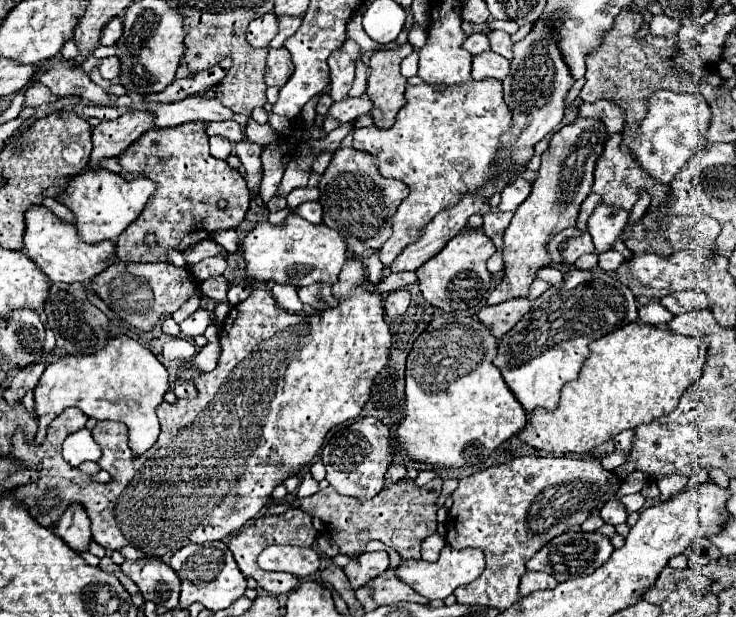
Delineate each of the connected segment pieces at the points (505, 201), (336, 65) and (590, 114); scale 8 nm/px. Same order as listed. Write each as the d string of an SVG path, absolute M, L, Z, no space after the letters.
M524 178L514 180L512 184L506 186L506 190L502 190L502 202L498 208L502 212L506 212L506 210L514 212L530 196L530 190L532 190L532 182L524 180Z
M346 40L340 50L330 54L328 58L330 78L332 78L330 96L334 100L342 100L348 96L348 90L352 88L352 82L354 82L354 68L358 58L360 58L360 46L352 40Z
M598 100L594 104L582 104L578 108L578 118L598 118L598 122L602 122L606 126L606 132L622 132L624 126L624 118L622 118L622 110L610 102L610 100Z

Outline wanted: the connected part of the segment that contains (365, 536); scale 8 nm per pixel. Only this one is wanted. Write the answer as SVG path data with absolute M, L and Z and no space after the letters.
M434 478L424 488L416 488L412 480L400 480L372 500L358 500L342 496L328 486L310 498L268 504L264 514L284 514L288 508L302 508L310 516L318 516L328 528L332 540L338 544L340 552L346 556L360 556L370 540L380 540L384 546L396 550L402 560L418 560L422 540L436 532L436 500L440 496L440 488L442 478Z

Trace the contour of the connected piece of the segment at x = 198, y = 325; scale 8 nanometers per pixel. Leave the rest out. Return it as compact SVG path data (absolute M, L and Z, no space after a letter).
M200 308L188 320L180 323L180 332L184 338L194 338L196 334L204 334L204 330L208 328L208 324L212 324L210 312L204 310L204 308Z

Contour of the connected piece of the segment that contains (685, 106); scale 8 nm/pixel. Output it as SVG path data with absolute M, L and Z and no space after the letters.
M658 90L648 98L648 114L640 124L640 134L630 136L628 128L624 136L624 148L636 156L640 166L660 182L668 184L676 172L688 162L690 156L706 146L704 132L710 126L710 106L698 102L694 94L674 94L668 90Z

